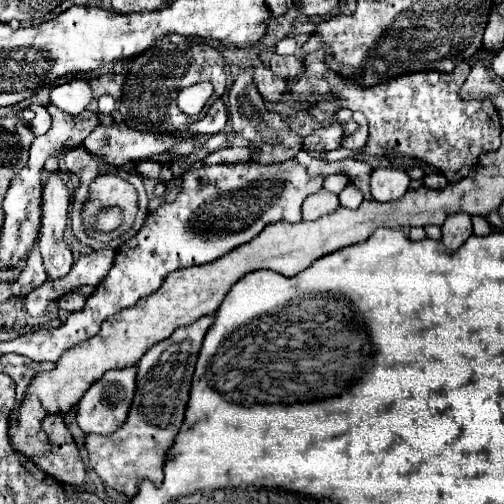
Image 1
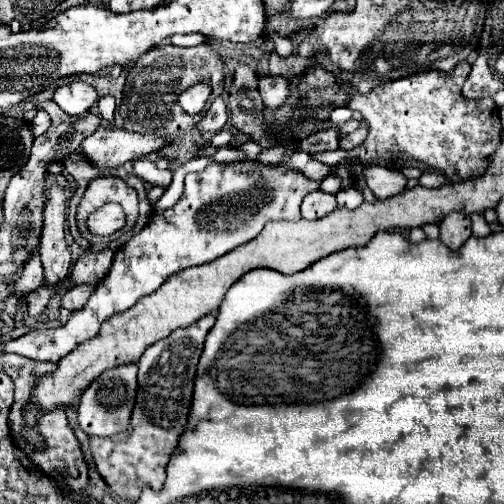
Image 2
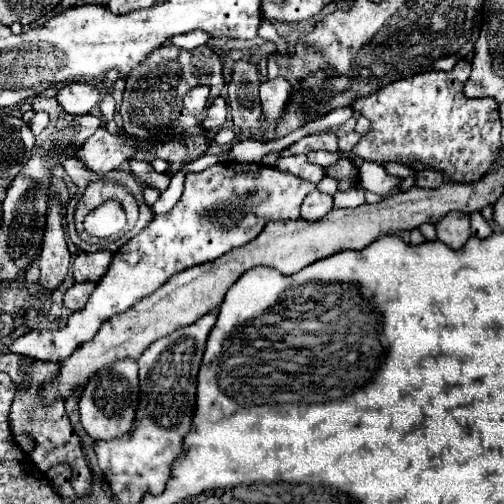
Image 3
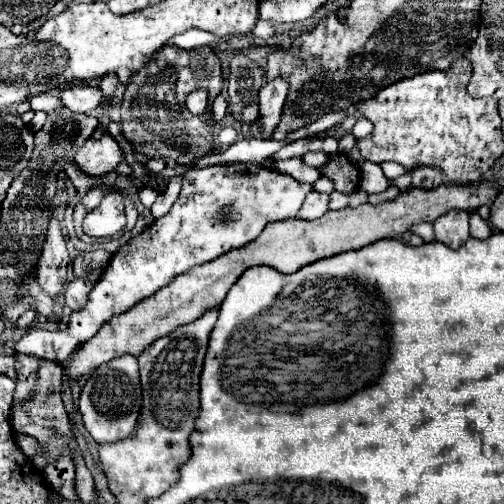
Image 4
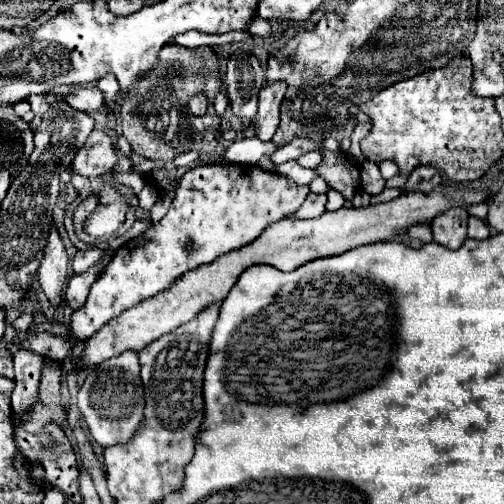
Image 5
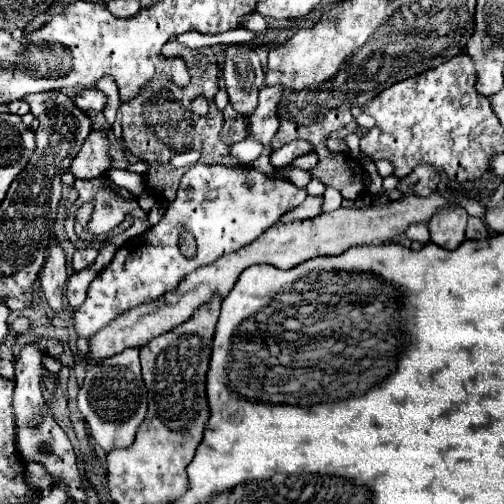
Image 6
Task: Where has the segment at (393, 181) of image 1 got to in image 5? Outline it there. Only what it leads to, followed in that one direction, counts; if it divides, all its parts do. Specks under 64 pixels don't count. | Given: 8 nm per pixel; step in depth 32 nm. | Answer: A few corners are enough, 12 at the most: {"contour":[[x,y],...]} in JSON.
{"contour":[[370,160],[362,164],[362,190],[380,194],[384,178]]}

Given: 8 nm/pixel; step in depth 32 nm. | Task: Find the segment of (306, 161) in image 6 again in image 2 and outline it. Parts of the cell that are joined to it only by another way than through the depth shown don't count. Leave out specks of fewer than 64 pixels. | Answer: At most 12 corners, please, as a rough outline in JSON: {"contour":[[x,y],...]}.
{"contour":[[470,64],[420,72],[348,106],[368,122],[342,160],[418,160],[450,182],[500,146],[494,100],[468,100]]}

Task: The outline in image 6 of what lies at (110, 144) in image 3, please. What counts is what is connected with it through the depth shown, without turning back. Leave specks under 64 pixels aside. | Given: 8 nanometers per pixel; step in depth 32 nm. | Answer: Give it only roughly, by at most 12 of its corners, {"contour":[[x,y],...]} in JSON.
{"contour":[[90,132],[72,160],[74,178],[90,180],[110,168],[108,140]]}

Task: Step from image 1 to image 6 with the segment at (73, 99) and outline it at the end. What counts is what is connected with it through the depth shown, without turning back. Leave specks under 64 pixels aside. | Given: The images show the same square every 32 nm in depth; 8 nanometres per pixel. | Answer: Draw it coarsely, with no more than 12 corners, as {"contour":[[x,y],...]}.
{"contour":[[96,88],[82,90],[74,104],[82,110],[102,112],[106,94]]}

